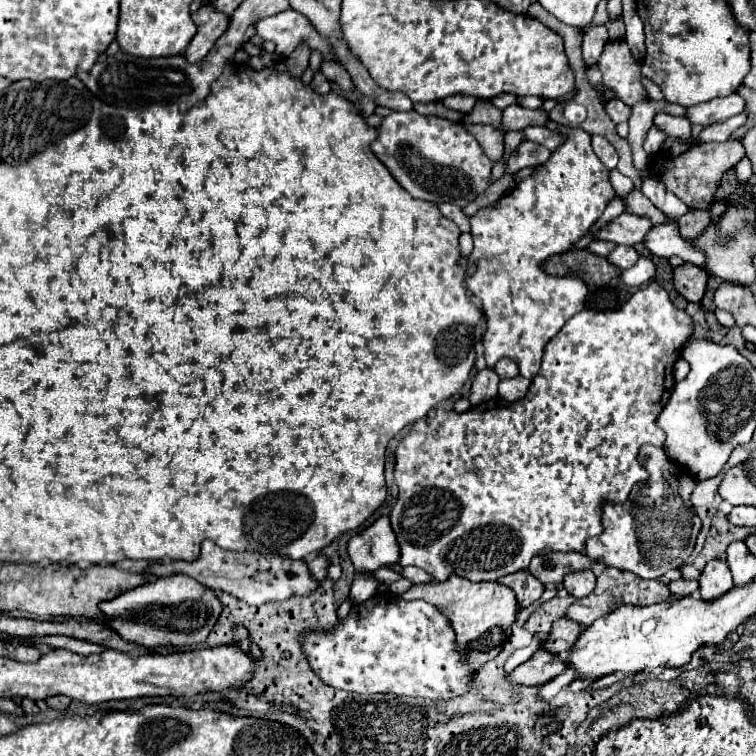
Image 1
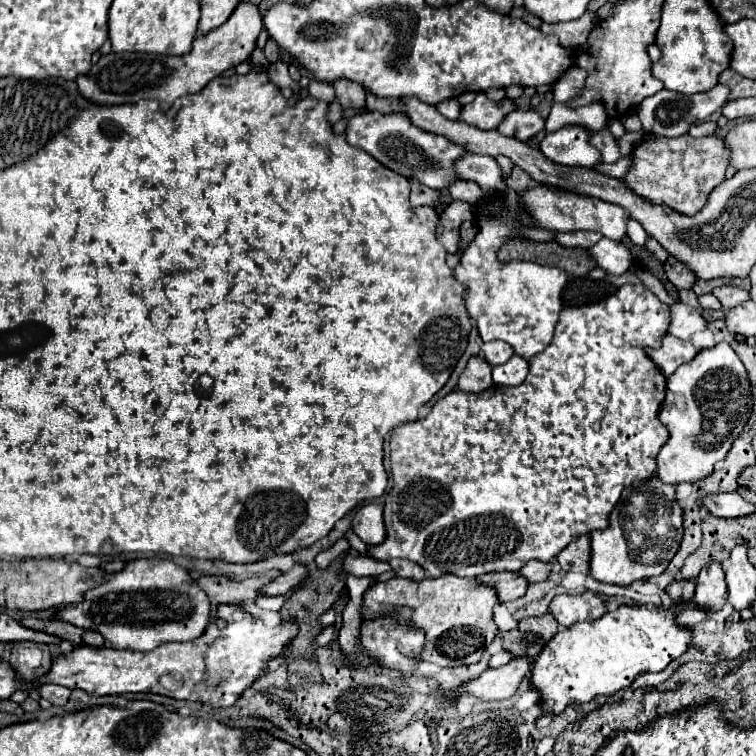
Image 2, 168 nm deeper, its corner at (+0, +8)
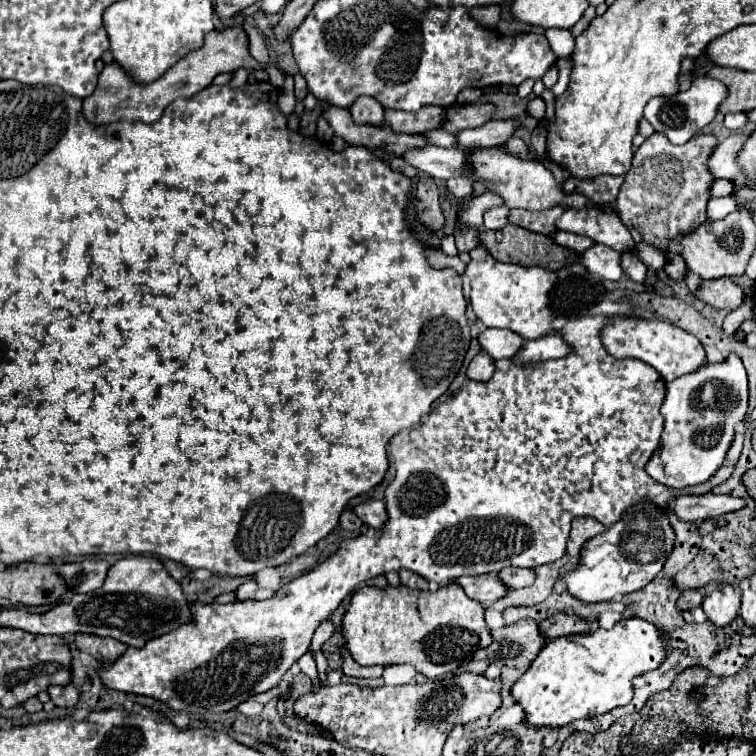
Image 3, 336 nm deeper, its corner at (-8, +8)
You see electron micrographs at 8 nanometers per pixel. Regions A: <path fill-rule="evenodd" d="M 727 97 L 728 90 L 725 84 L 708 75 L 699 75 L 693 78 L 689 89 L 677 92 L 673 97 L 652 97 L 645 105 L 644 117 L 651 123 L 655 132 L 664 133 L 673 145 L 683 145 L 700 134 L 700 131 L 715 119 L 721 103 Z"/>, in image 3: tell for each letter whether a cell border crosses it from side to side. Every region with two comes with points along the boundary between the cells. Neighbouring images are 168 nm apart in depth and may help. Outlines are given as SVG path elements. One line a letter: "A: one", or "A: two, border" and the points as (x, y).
A: one

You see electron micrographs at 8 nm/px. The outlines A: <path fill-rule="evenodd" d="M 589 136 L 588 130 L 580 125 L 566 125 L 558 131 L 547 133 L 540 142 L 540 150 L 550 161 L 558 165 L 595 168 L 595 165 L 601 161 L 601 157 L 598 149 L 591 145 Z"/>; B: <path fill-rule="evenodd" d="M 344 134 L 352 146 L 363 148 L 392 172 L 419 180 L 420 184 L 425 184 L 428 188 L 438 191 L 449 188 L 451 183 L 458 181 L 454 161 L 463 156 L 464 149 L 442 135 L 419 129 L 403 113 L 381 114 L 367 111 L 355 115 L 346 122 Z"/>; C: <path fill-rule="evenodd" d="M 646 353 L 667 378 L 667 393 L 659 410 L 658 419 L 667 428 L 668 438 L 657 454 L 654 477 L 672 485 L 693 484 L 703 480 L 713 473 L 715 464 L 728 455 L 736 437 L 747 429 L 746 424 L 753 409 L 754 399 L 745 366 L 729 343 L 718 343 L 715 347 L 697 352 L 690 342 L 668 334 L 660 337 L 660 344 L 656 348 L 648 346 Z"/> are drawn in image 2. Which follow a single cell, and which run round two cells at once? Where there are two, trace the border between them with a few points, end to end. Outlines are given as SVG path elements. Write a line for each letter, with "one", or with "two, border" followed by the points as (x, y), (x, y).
A: one
B: one
C: two, border (697, 352), (682, 364), (667, 378)

